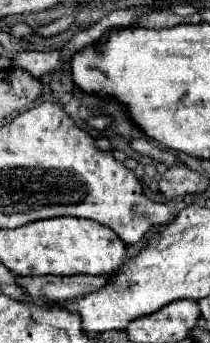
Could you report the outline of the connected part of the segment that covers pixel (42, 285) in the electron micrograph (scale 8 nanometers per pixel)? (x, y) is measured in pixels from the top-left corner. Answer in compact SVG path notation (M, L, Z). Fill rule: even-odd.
M42 275L42 277L24 277L18 279L18 285L34 299L64 301L88 295L90 291L100 291L110 283L110 275Z

